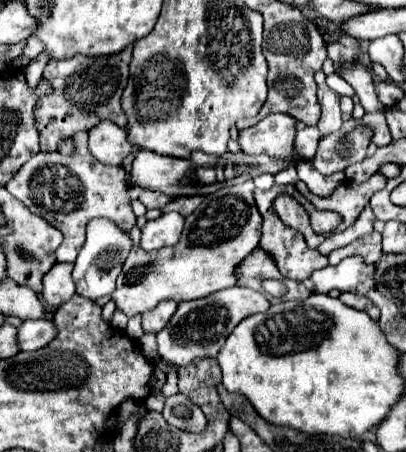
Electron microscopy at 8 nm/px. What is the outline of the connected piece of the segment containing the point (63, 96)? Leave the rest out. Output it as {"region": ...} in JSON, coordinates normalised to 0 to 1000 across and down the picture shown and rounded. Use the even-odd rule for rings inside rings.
{"region":[[[328,102],[308,106],[308,115],[293,115],[288,124],[185,124],[180,133],[126,137],[126,190],[135,204],[121,212],[121,226],[96,226],[86,248],[106,336],[145,336],[150,310],[175,305],[195,288],[219,288],[259,261],[278,265],[293,279],[308,279],[308,252],[298,248],[298,208],[318,177],[323,111]]]}

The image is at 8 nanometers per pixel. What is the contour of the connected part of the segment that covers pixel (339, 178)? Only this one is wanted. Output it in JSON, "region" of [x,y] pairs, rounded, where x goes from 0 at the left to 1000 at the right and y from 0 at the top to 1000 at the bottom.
{"region":[[[736,358],[732,385],[761,412],[761,420],[786,434],[810,434],[825,420],[825,412],[835,412],[850,398],[845,381],[825,381],[820,389],[791,389],[761,358]]]}

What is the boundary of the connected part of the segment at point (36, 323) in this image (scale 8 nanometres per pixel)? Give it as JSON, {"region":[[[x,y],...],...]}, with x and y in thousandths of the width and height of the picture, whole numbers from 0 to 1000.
{"region":[[[67,708],[42,726],[47,779],[96,774],[135,743],[135,717],[126,708]]]}

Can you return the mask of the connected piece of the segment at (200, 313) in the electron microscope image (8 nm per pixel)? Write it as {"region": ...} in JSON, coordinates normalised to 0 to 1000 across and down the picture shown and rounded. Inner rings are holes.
{"region":[[[569,633],[554,642],[525,646],[490,664],[446,668],[436,677],[436,690],[416,708],[416,717],[397,735],[382,739],[392,783],[401,796],[426,801],[436,810],[466,810],[480,796],[530,792],[534,779],[544,774],[544,765],[554,761],[554,748],[599,704],[633,695],[633,690],[653,690],[653,686],[663,686],[663,677],[667,673],[658,668],[658,659],[643,646],[628,646],[613,637],[589,637],[589,633]]]}

